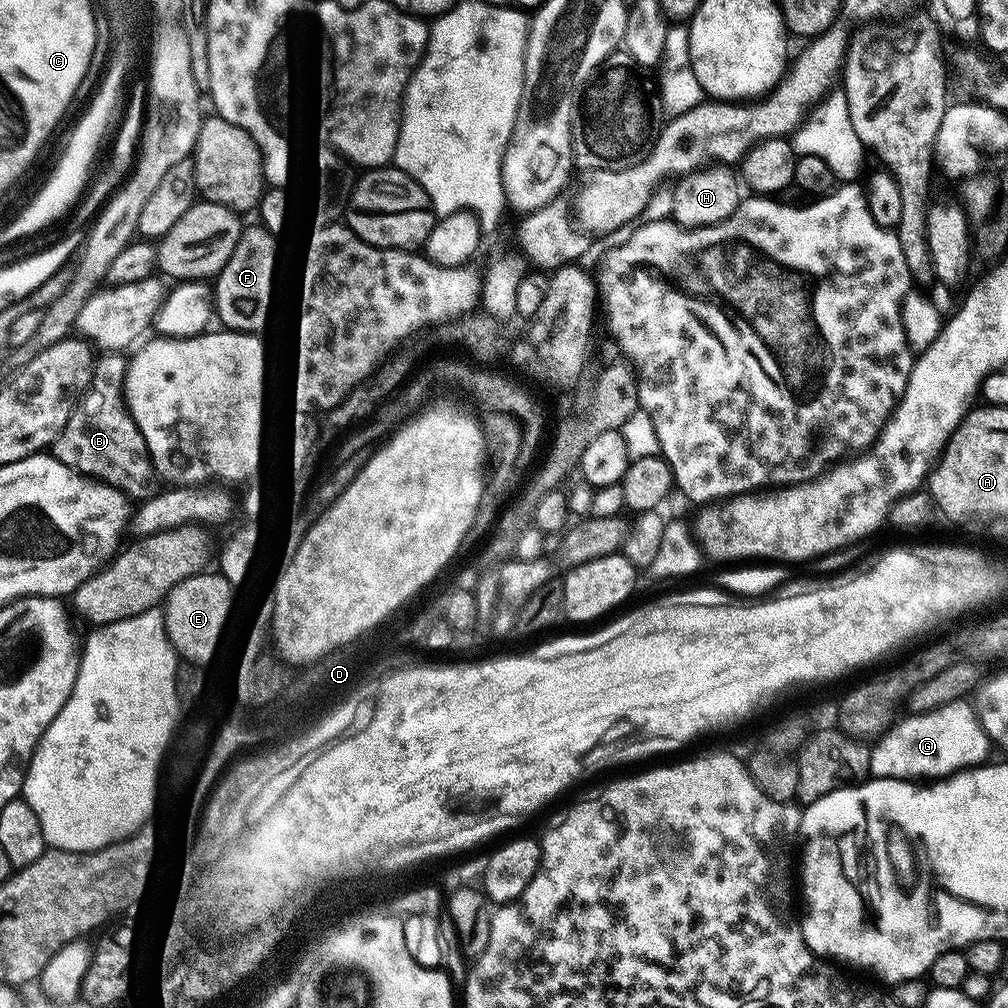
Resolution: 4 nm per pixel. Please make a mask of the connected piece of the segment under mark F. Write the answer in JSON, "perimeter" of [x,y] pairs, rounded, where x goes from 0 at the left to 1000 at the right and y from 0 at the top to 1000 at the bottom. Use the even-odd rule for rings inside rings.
{"perimeter":[[[257,225],[239,229],[238,238],[232,244],[223,263],[220,264],[218,270],[212,275],[212,313],[216,318],[219,317],[223,326],[232,329],[249,329],[257,330],[258,313],[265,308],[265,298],[270,294],[270,281],[274,278],[274,242],[269,233],[265,229],[259,228]]]}

